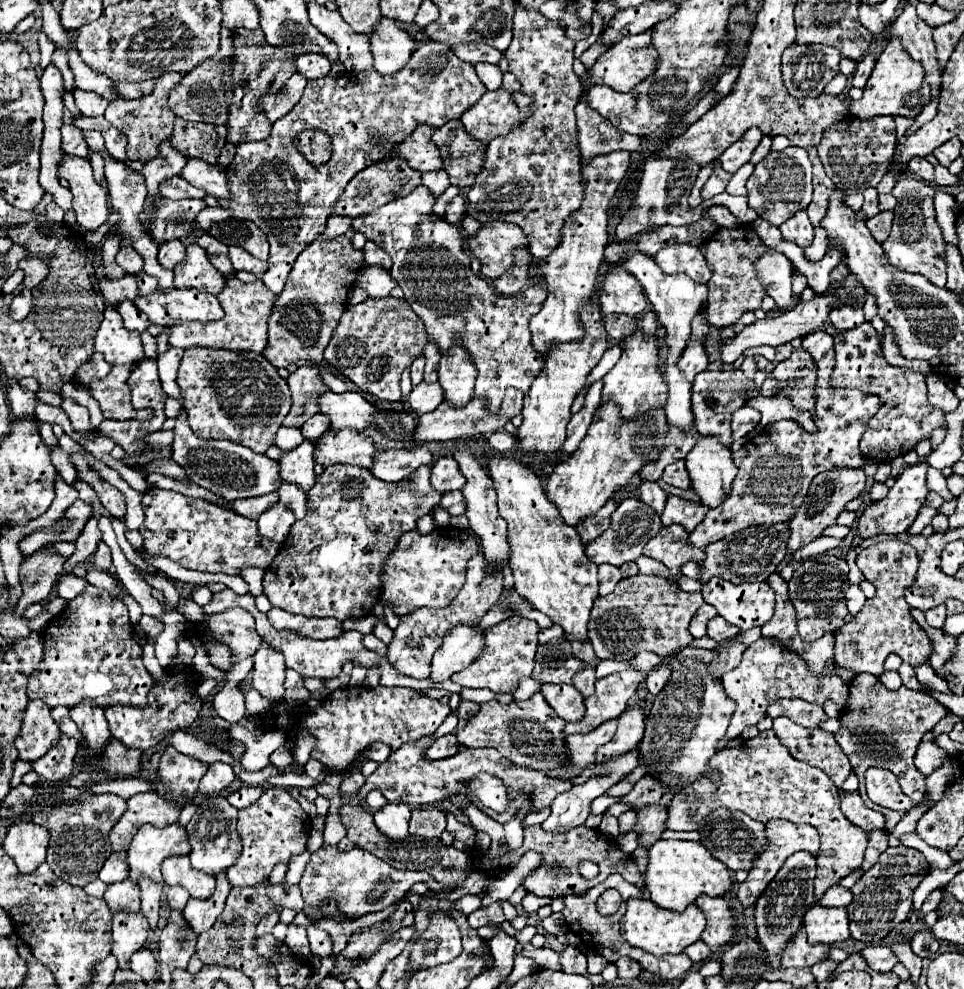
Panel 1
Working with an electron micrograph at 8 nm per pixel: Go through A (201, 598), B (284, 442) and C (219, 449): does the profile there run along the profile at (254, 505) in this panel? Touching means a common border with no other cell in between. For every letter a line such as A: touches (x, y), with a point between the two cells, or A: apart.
A: apart
B: apart
C: touches (253, 496)

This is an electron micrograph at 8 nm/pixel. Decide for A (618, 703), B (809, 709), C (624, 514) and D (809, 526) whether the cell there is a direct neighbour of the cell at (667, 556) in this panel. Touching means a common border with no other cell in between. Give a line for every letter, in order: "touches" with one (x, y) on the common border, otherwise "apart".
A: apart
B: apart
C: touches (650, 539)
D: apart

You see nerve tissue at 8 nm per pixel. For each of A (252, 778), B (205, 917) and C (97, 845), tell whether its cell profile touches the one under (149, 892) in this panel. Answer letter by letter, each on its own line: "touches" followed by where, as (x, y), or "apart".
A: apart
B: apart
C: apart

